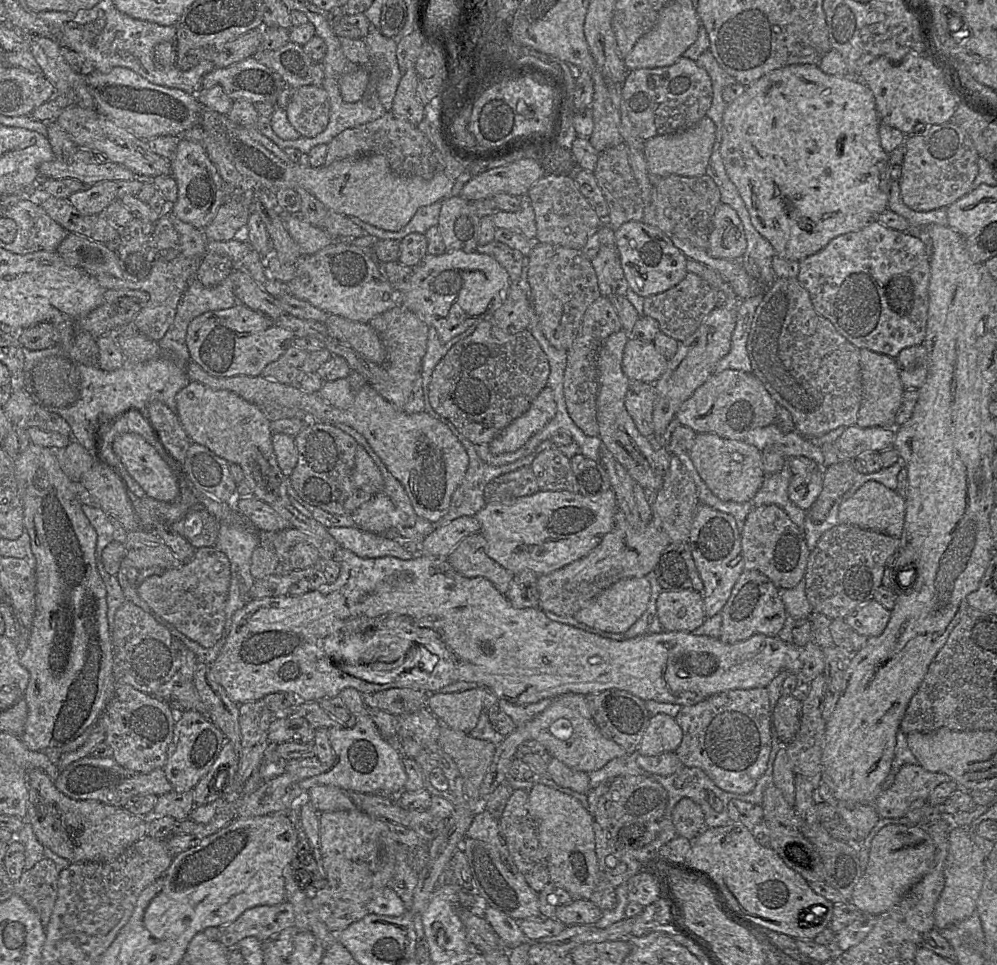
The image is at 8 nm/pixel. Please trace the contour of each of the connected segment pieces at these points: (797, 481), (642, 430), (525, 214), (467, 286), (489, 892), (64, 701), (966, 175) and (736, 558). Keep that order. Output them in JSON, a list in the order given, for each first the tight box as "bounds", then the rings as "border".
[{"bounds":[788,467,824,511],"border":[[[816,467],[805,475],[793,475],[788,486],[789,499],[800,509],[808,511],[822,491],[824,470]]]},{"bounds":[625,381,656,438],"border":[[[631,381],[625,397],[625,408],[639,433],[650,438],[653,433],[653,410],[656,401],[654,384]]]},{"bounds":[491,195,536,240],"border":[[[528,195],[520,196],[521,206],[515,212],[499,211],[491,215],[496,228],[504,228],[522,234],[528,239],[536,240],[535,212]]]},{"bounds":[401,250,510,344],"border":[[[462,250],[449,251],[439,256],[427,254],[413,268],[410,289],[401,293],[401,304],[416,314],[428,327],[434,327],[441,342],[445,344],[472,325],[491,319],[494,312],[503,305],[510,286],[508,272],[487,254],[476,251],[466,253]]]},{"bounds":[456,809,541,920],"border":[[[477,809],[462,844],[456,849],[465,854],[472,872],[473,890],[488,907],[499,910],[515,920],[541,916],[539,893],[528,885],[518,870],[500,835],[498,821],[486,809]]]},{"bounds":[14,443,114,751],"border":[[[30,443],[14,461],[15,478],[24,509],[24,529],[30,537],[36,560],[35,614],[28,646],[20,664],[29,672],[24,692],[28,713],[20,740],[30,751],[61,747],[78,738],[95,723],[114,695],[112,637],[107,620],[106,587],[96,566],[97,533],[72,491],[72,483],[61,469],[55,450]]]},{"bounds":[898,121,978,212],"border":[[[949,121],[906,135],[902,174],[898,180],[903,203],[919,212],[948,207],[974,188],[978,152],[968,134]]]},{"bounds":[688,503,745,617],"border":[[[699,503],[691,526],[688,543],[697,571],[703,582],[706,617],[719,614],[740,575],[745,570],[741,535],[735,518],[708,505]]]}]

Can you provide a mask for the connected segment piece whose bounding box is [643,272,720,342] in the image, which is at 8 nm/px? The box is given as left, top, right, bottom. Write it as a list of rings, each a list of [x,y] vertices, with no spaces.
[[[688,272],[673,288],[644,298],[643,312],[645,316],[658,321],[660,331],[678,342],[683,342],[699,328],[719,304],[720,294],[700,276]]]

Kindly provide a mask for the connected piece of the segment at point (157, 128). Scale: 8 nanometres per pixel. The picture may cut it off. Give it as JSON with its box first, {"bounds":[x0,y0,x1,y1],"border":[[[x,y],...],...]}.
{"bounds":[85,67,204,139],"border":[[[115,67],[108,73],[94,71],[85,76],[85,82],[87,90],[95,99],[96,111],[140,139],[180,137],[201,122],[204,107],[195,95],[153,84],[129,68]]]}

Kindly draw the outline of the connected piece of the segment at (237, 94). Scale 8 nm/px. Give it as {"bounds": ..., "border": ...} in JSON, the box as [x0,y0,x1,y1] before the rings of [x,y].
{"bounds":[202,56,286,106],"border":[[[253,56],[226,68],[216,68],[206,74],[202,80],[202,89],[221,87],[232,100],[245,100],[253,104],[268,102],[276,106],[277,99],[286,84],[279,74],[257,61]]]}

